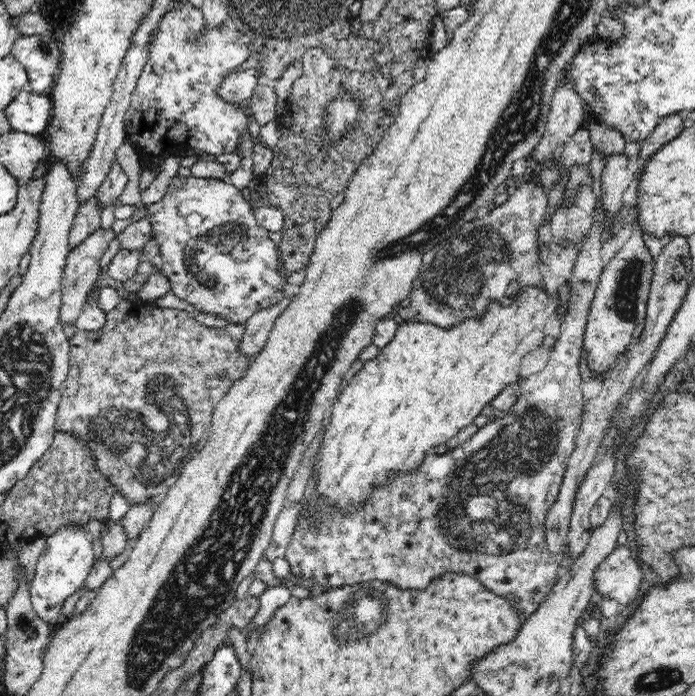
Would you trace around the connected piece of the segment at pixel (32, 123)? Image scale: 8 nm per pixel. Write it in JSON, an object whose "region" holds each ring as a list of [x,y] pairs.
{"region":[[[25,89],[4,111],[12,130],[37,135],[50,124],[51,110],[51,98]]]}

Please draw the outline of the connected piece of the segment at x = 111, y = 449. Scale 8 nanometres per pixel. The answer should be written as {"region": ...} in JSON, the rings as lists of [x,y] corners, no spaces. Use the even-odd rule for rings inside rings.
{"region":[[[139,297],[134,301],[120,299],[116,308],[107,314],[106,324],[100,330],[90,332],[79,329],[71,339],[68,338],[70,345],[69,370],[62,382],[60,404],[56,410],[54,427],[57,431],[74,435],[76,439],[80,439],[80,442],[84,443],[84,446],[88,447],[88,451],[92,451],[96,471],[106,475],[109,482],[112,483],[112,488],[116,486],[124,494],[124,498],[129,501],[129,504],[138,506],[138,504],[148,501],[158,501],[162,496],[166,496],[168,489],[180,476],[184,464],[188,464],[188,460],[192,460],[192,456],[198,454],[202,450],[202,446],[205,445],[206,438],[210,436],[212,412],[214,412],[216,404],[224,398],[225,393],[236,380],[245,377],[250,359],[239,348],[239,342],[243,339],[244,332],[245,326],[240,324],[228,324],[224,327],[205,326],[184,310],[159,308],[154,302]]]}

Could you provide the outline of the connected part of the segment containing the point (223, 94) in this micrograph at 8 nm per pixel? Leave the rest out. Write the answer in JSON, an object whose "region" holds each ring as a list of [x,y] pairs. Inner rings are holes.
{"region":[[[256,70],[236,72],[226,76],[219,89],[219,96],[231,104],[243,104],[253,95],[253,91],[259,86]]]}

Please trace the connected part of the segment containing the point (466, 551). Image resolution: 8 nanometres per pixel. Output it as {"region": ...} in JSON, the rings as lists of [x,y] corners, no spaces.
{"region":[[[601,201],[592,212],[594,222],[583,241],[581,251],[569,280],[568,308],[557,341],[552,346],[546,366],[521,382],[521,394],[516,404],[503,418],[492,418],[484,428],[479,428],[458,448],[444,454],[424,456],[422,464],[412,472],[396,472],[390,480],[374,490],[364,502],[350,502],[348,510],[332,505],[324,496],[298,516],[294,534],[287,546],[285,557],[290,569],[308,585],[310,578],[325,587],[342,587],[368,581],[392,583],[401,589],[424,589],[445,573],[466,573],[476,577],[488,590],[515,601],[520,614],[530,615],[552,586],[556,584],[559,556],[553,555],[546,545],[545,519],[565,475],[566,464],[575,447],[585,404],[580,377],[580,356],[584,330],[598,278],[604,268],[602,263],[602,226],[605,212]]]}

